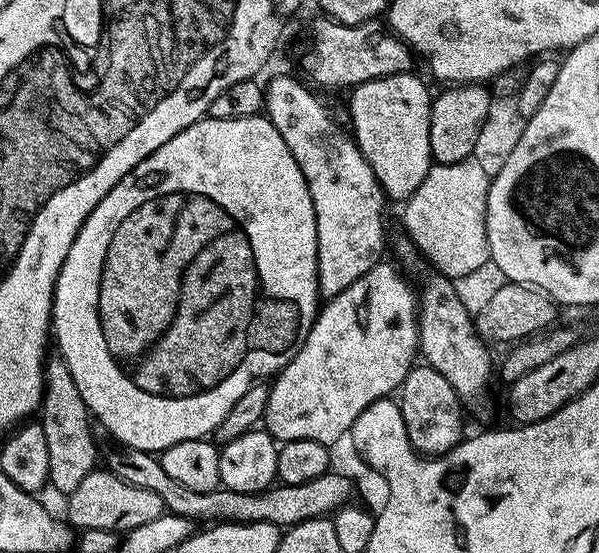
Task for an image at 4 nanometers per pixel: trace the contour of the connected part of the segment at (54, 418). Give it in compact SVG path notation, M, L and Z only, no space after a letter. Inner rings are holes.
M54 352L47 357L42 381L40 421L48 444L49 485L55 486L62 496L68 496L76 492L84 476L91 474L99 465L100 446L94 443L90 408L84 404L84 396L80 396L80 388L76 388L76 380L72 380L72 368L68 368L61 354Z

